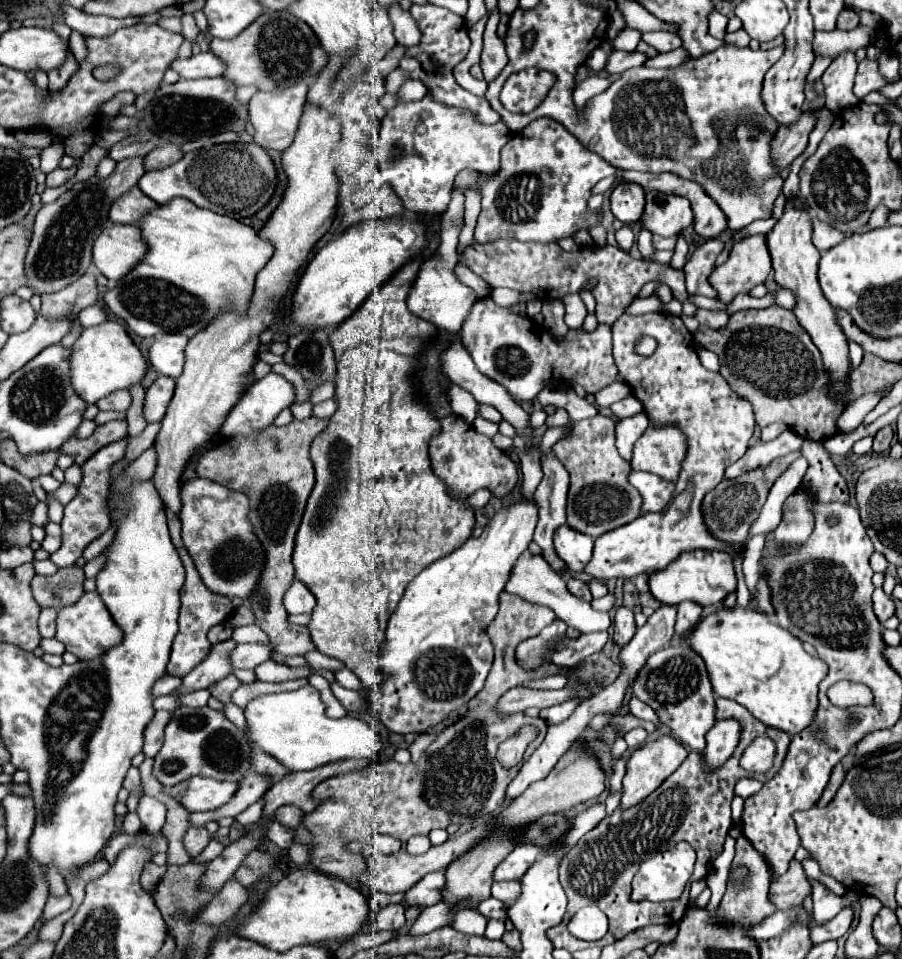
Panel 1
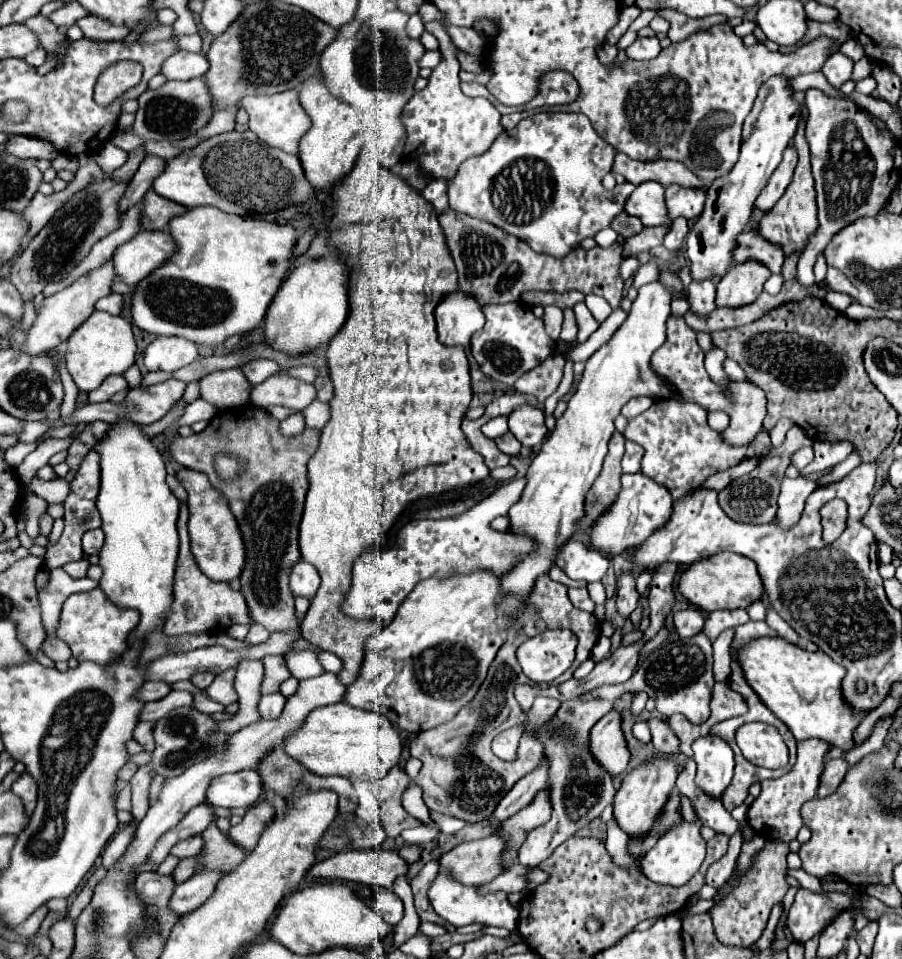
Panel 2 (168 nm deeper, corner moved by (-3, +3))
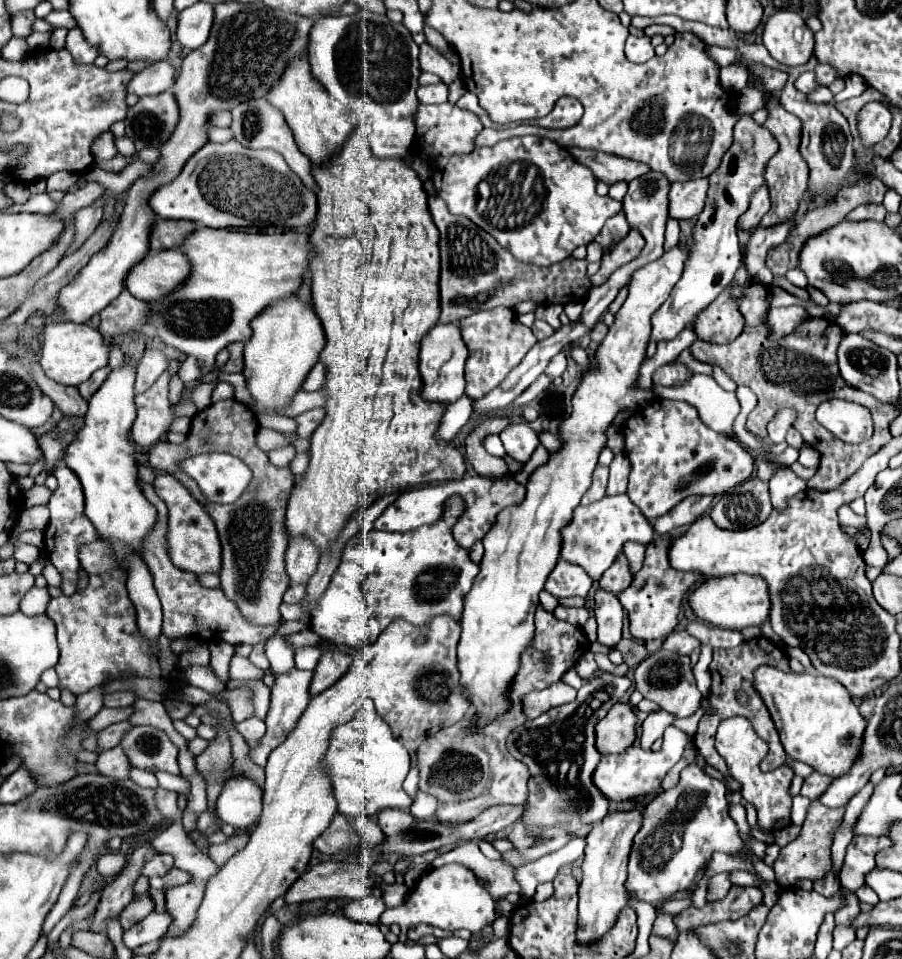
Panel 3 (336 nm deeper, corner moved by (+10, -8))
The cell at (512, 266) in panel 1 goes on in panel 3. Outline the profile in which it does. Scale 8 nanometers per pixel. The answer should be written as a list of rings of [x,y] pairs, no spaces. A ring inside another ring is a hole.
[[[434,195],[428,199],[430,203],[430,213],[434,217],[434,223],[440,231],[440,259],[442,259],[442,269],[440,269],[440,321],[438,323],[458,323],[458,319],[474,315],[478,311],[488,311],[498,305],[504,307],[516,307],[520,301],[536,301],[536,303],[554,303],[556,299],[564,301],[584,301],[590,289],[590,281],[586,279],[586,261],[578,259],[564,259],[562,263],[556,263],[552,267],[536,267],[518,261],[506,247],[502,247],[490,233],[474,225],[468,217],[462,215],[452,215],[444,203],[442,197]]]

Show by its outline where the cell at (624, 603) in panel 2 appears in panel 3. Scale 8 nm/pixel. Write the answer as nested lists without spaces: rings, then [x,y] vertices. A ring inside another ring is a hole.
[[[620,553],[614,565],[602,575],[600,587],[606,587],[606,591],[612,591],[616,595],[618,591],[624,591],[630,585],[630,579],[632,579],[632,571],[628,559],[624,553]]]

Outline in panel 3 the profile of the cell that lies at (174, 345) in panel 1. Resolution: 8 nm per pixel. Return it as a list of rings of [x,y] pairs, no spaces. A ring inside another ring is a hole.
[[[162,351],[144,353],[142,361],[138,363],[134,391],[136,393],[144,393],[166,369],[168,369],[168,361],[166,361],[166,355]]]

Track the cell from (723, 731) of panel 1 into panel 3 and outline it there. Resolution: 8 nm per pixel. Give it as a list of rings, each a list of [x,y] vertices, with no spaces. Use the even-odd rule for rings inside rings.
[[[696,763],[680,773],[676,787],[662,791],[642,811],[642,827],[634,837],[626,889],[636,899],[660,909],[680,891],[688,891],[716,851],[736,853],[744,847],[734,819],[728,815],[726,789]]]

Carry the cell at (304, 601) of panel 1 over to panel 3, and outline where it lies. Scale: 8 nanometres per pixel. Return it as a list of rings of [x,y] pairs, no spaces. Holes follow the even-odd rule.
[[[304,535],[290,537],[288,551],[286,551],[286,571],[290,583],[306,583],[314,575],[318,559],[320,553],[308,537]]]

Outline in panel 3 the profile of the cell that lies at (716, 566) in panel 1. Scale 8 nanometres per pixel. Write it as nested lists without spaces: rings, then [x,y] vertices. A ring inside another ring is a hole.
[[[726,575],[710,577],[690,595],[690,605],[700,621],[706,621],[722,629],[744,629],[752,625],[762,625],[770,617],[770,591],[762,577],[752,575]]]

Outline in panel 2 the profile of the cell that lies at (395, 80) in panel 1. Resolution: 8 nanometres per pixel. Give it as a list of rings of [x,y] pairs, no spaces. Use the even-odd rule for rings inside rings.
[[[433,50],[433,52],[425,52],[419,60],[419,68],[435,68],[441,62],[441,52]]]

